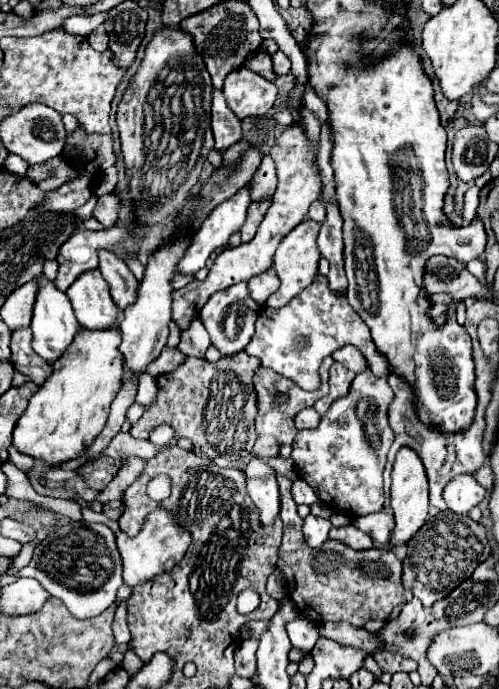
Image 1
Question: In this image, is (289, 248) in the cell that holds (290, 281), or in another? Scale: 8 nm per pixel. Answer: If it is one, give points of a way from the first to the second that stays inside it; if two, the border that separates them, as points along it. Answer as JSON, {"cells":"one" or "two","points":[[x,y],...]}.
{"cells":"one","points":[[294,265]]}

